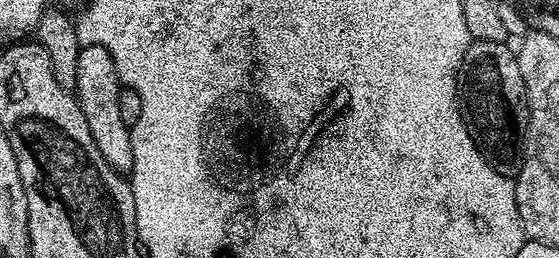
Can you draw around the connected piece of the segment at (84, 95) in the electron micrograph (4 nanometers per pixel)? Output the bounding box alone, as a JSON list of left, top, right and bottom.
[74,44,134,174]

